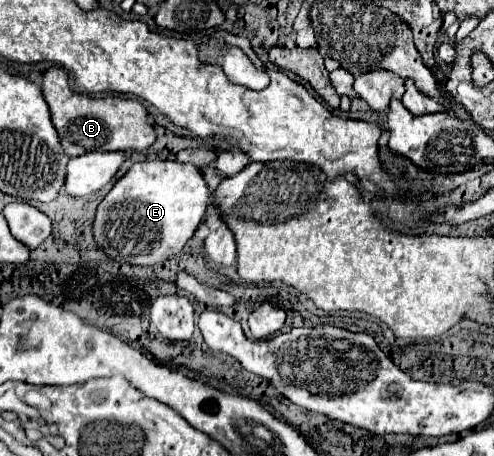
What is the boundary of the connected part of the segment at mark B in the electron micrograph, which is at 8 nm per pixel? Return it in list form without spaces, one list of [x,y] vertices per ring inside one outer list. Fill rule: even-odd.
[[[51,67],[43,73],[43,95],[51,109],[53,125],[69,157],[91,151],[141,151],[153,145],[155,129],[147,121],[147,109],[129,97],[89,97],[69,85],[69,73],[63,67]]]

